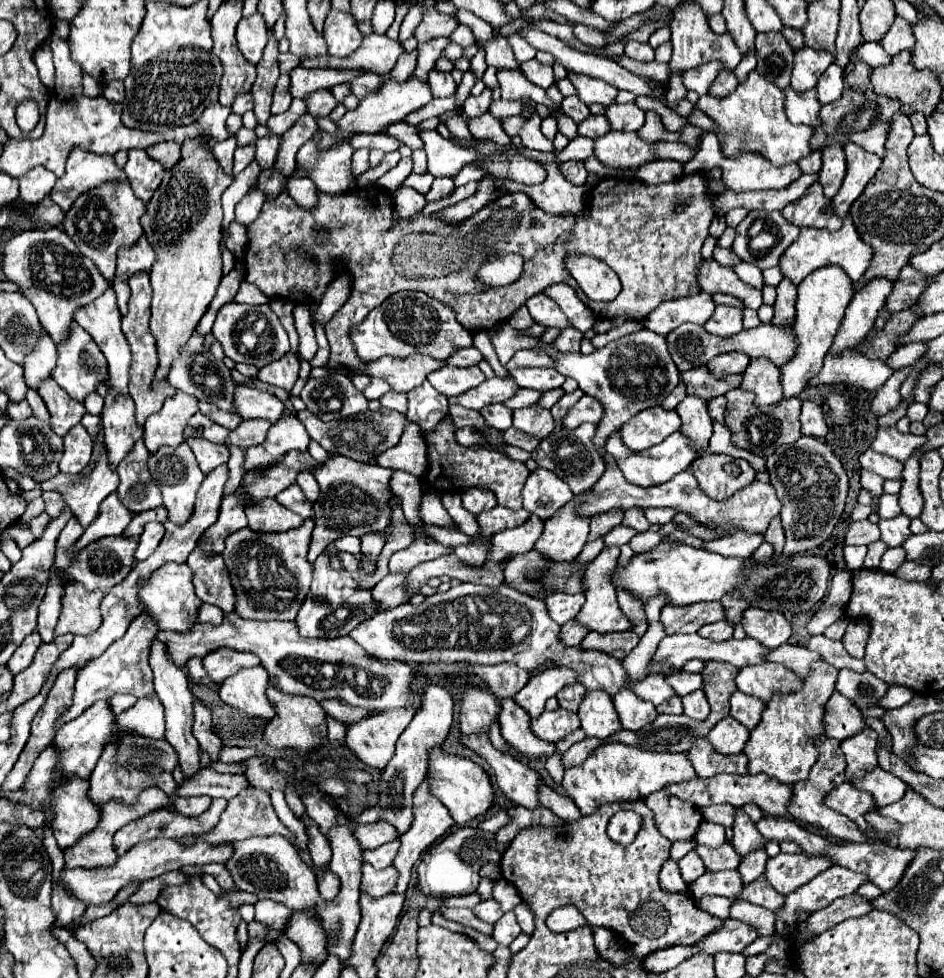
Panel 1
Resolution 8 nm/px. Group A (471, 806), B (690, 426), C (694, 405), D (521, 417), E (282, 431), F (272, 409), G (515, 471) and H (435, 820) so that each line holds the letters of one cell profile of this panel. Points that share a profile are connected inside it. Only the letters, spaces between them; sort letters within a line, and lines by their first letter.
A
B C
D
E
F
G
H

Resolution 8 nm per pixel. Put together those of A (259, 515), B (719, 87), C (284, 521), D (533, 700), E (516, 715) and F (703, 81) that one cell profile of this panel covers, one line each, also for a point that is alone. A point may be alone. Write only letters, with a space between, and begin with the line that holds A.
A C
B
D
E
F

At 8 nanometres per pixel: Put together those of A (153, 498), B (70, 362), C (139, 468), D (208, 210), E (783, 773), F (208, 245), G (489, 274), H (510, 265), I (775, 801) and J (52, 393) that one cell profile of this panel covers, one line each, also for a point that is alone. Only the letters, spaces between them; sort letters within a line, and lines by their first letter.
A C
B
D F
E
G H
I
J

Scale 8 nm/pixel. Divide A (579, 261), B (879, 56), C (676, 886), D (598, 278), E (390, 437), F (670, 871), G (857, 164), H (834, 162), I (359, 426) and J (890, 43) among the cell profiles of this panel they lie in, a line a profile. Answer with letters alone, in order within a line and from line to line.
A D
B
C F
E I
G
H
J

